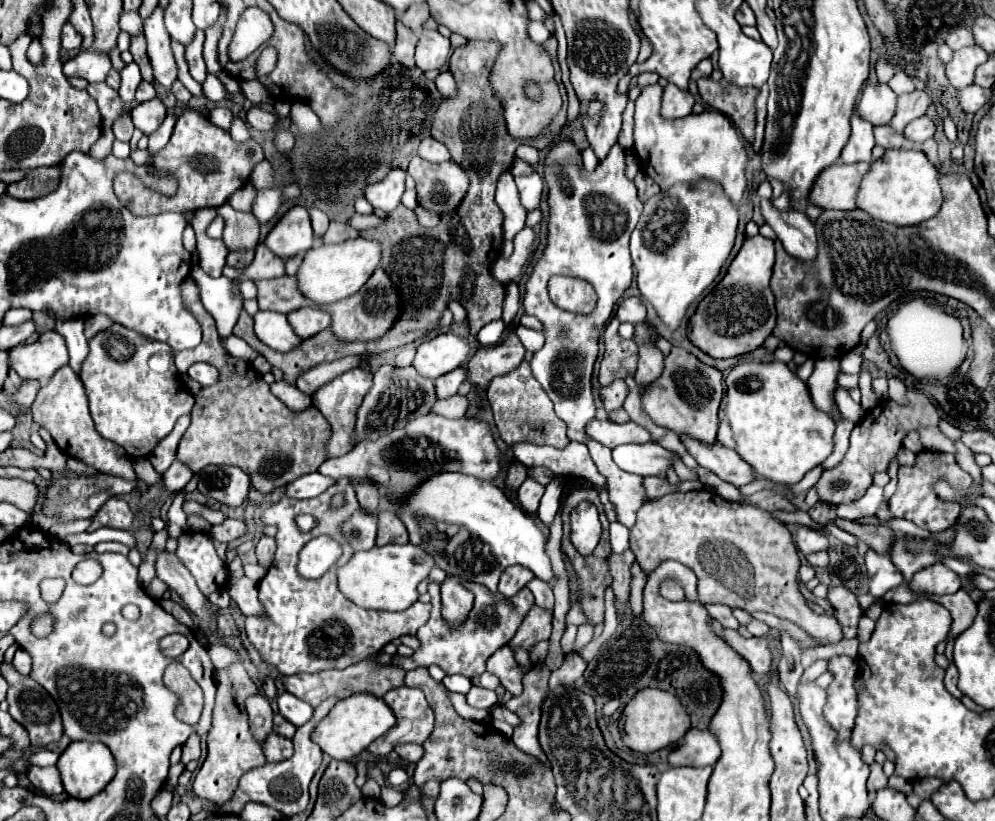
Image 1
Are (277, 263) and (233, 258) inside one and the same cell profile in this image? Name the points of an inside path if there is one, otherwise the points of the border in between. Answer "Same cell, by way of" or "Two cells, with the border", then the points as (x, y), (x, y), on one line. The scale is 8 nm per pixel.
Two cells, with the border (227, 264), (230, 267), (233, 267), (237, 270), (246, 270), (250, 266), (250, 263), (252, 263), (252, 261), (254, 260), (255, 250)

